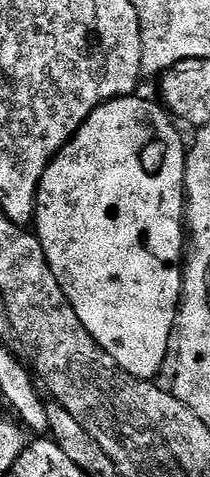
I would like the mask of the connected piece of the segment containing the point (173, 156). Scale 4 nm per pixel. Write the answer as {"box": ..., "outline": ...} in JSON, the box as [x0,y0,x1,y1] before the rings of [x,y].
{"box":[33,94,188,381],"outline":[[[139,94],[129,96],[120,96],[118,100],[109,100],[105,104],[100,104],[98,108],[93,110],[93,114],[86,120],[82,126],[75,131],[73,139],[64,146],[61,151],[53,158],[53,162],[45,170],[45,174],[39,183],[37,190],[37,206],[35,207],[35,219],[33,221],[33,231],[41,242],[41,250],[45,250],[45,258],[49,262],[49,270],[53,270],[53,278],[57,278],[57,282],[61,286],[61,290],[65,294],[65,298],[69,298],[69,302],[73,306],[73,310],[77,310],[77,318],[81,318],[81,322],[85,326],[85,330],[89,330],[89,334],[93,334],[93,338],[101,347],[109,353],[117,362],[117,366],[121,366],[129,374],[133,374],[142,380],[154,381],[155,375],[163,368],[163,363],[168,363],[169,353],[173,348],[173,333],[177,328],[177,317],[179,314],[179,302],[183,294],[183,269],[185,267],[185,170],[187,169],[187,153],[188,149],[183,148],[183,140],[179,137],[179,132],[175,129],[176,121],[165,111],[162,103],[154,104],[151,100],[142,100]]]}

